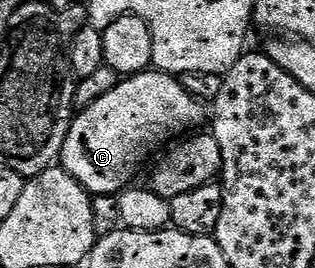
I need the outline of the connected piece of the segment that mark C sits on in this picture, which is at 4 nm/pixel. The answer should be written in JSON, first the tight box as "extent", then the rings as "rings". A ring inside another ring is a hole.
{"extent":[61,68,204,196],"rings":[[[154,68],[148,69],[142,74],[132,74],[124,77],[117,84],[117,88],[113,88],[113,92],[105,92],[105,96],[101,96],[101,100],[97,100],[93,104],[89,104],[82,112],[74,115],[71,127],[67,133],[67,139],[63,145],[63,152],[61,155],[61,166],[62,169],[66,170],[69,176],[73,176],[81,183],[83,189],[88,194],[94,196],[97,194],[114,194],[118,195],[120,192],[128,189],[132,185],[131,182],[135,178],[135,173],[139,170],[139,165],[150,156],[154,150],[162,148],[166,142],[168,144],[174,143],[176,140],[182,139],[188,132],[194,131],[194,126],[199,126],[203,122],[203,106],[204,103],[200,99],[195,98],[191,95],[184,87],[182,81],[174,74],[164,74]]]}

